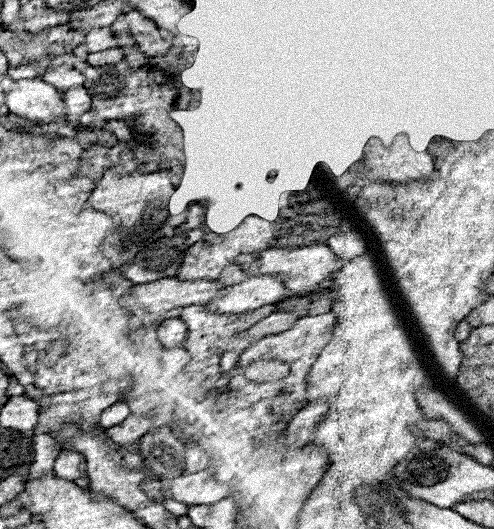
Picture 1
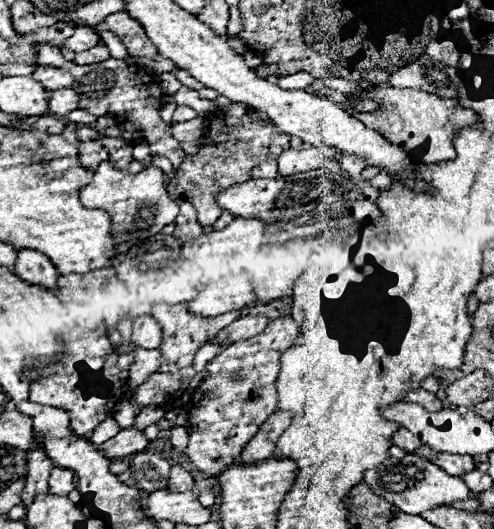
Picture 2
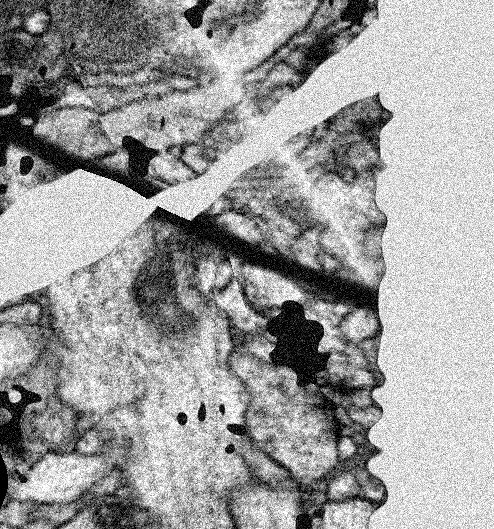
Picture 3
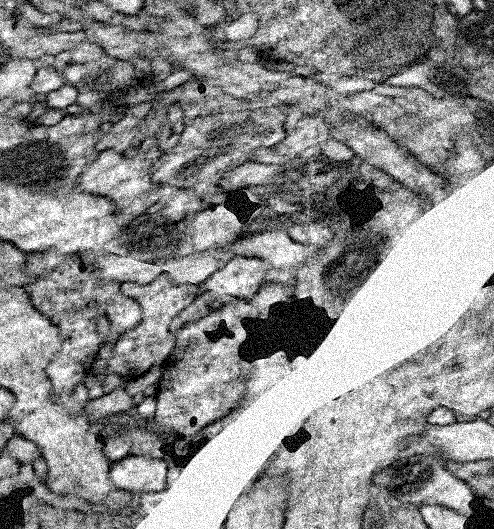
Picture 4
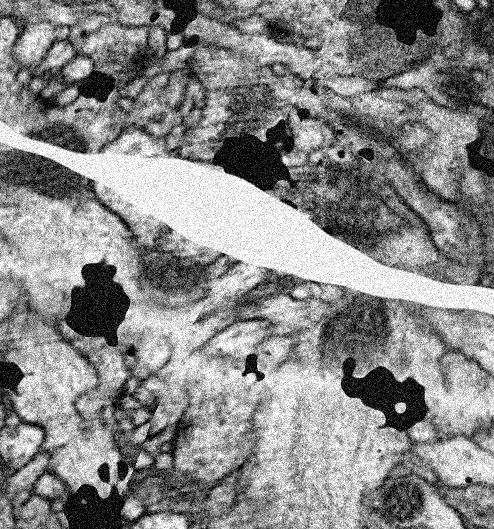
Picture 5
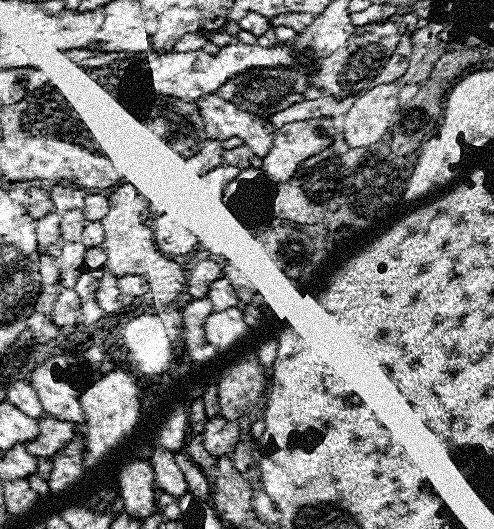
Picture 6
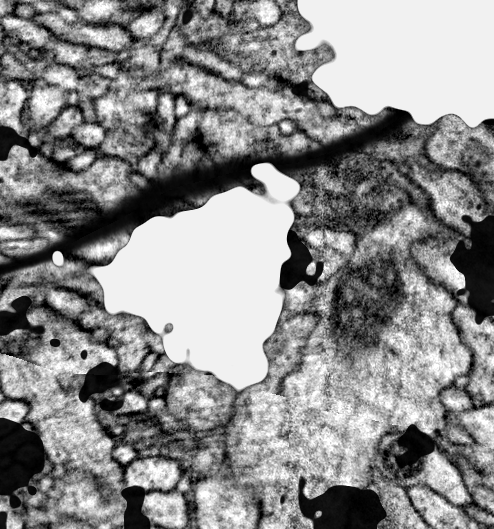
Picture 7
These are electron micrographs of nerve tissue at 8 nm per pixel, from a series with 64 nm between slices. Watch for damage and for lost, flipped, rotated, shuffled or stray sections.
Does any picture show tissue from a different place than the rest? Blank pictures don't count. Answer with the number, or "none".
6

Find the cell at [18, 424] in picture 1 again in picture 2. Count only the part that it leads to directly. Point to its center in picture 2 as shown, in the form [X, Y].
[15, 428]

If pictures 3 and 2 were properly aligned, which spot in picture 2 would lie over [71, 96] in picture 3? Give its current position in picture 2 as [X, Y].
[418, 80]

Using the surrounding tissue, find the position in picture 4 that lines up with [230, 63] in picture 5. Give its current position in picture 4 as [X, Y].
[216, 92]

